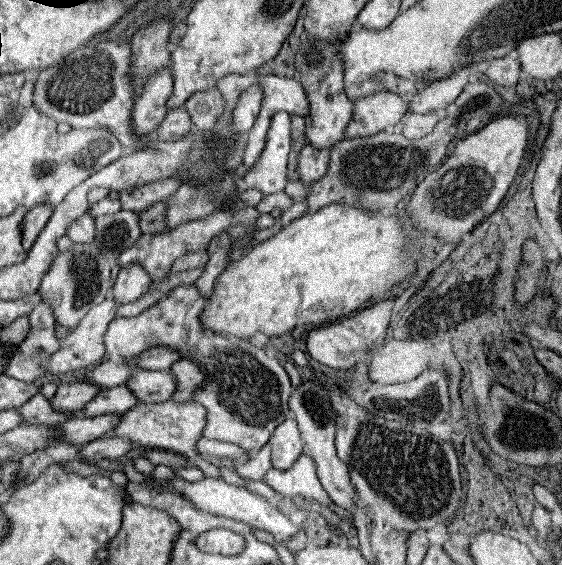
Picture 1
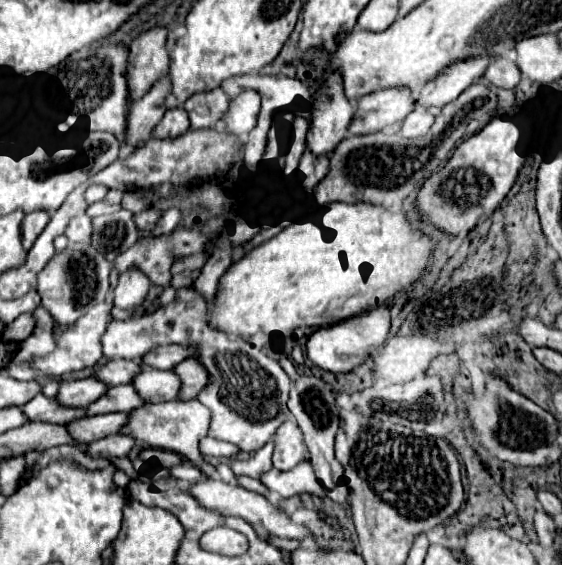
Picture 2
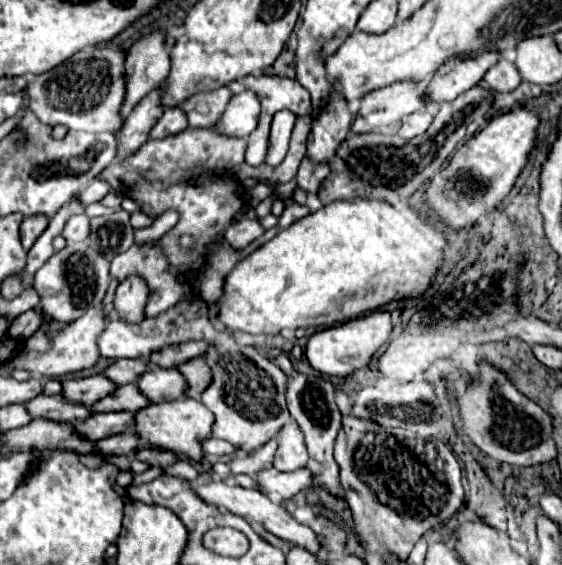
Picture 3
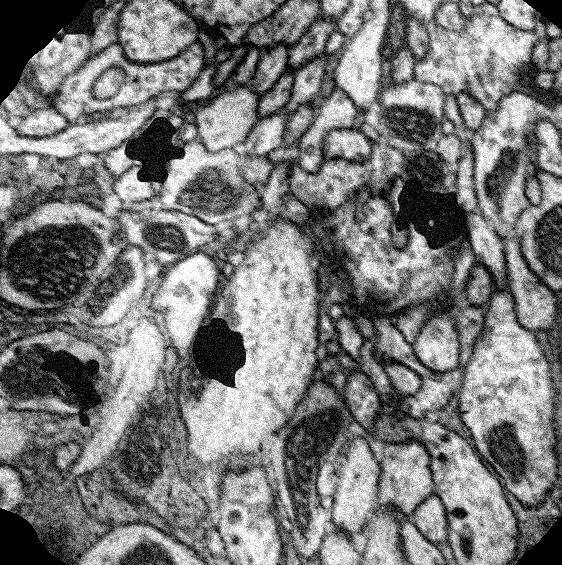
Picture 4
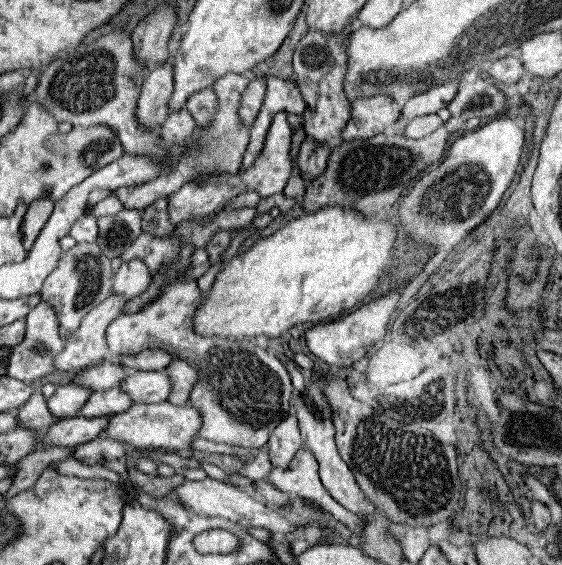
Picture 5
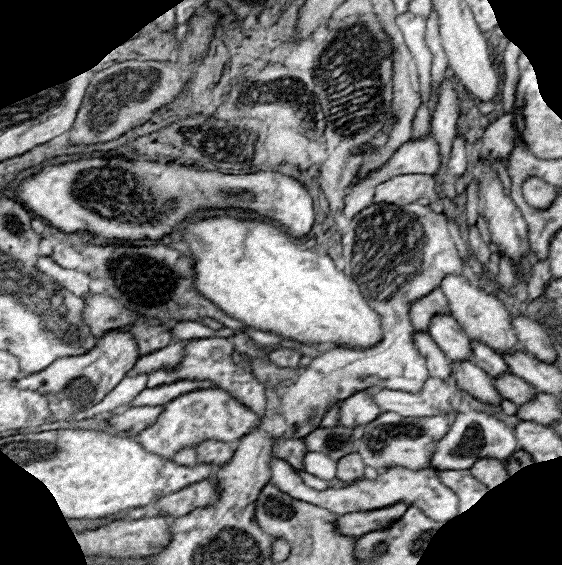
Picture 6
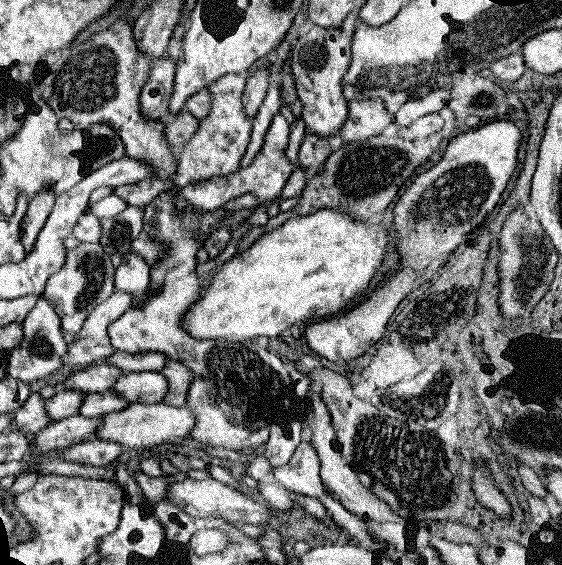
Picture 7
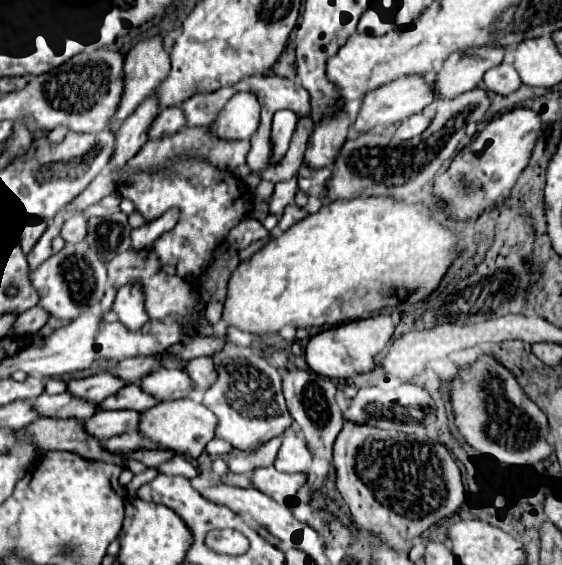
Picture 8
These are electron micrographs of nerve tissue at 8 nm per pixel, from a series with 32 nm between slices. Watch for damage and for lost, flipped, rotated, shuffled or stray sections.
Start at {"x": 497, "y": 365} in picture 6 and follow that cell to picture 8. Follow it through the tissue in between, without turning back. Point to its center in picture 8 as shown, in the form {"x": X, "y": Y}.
{"x": 131, "y": 397}

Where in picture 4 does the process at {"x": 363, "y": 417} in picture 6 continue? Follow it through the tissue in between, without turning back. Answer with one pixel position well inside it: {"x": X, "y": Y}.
{"x": 351, "y": 145}

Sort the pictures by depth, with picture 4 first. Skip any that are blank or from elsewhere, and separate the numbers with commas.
4, 8, 3, 2, 1, 5, 7, 6

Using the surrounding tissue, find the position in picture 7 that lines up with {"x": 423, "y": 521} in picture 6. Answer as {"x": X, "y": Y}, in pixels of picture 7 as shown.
{"x": 5, "y": 256}

